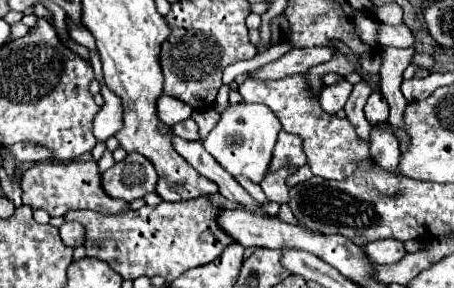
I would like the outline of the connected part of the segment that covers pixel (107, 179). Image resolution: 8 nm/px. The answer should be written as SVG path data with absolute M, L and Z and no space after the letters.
M127 155L121 163L115 163L101 175L103 191L113 199L133 201L155 191L157 171L151 161L141 155Z

